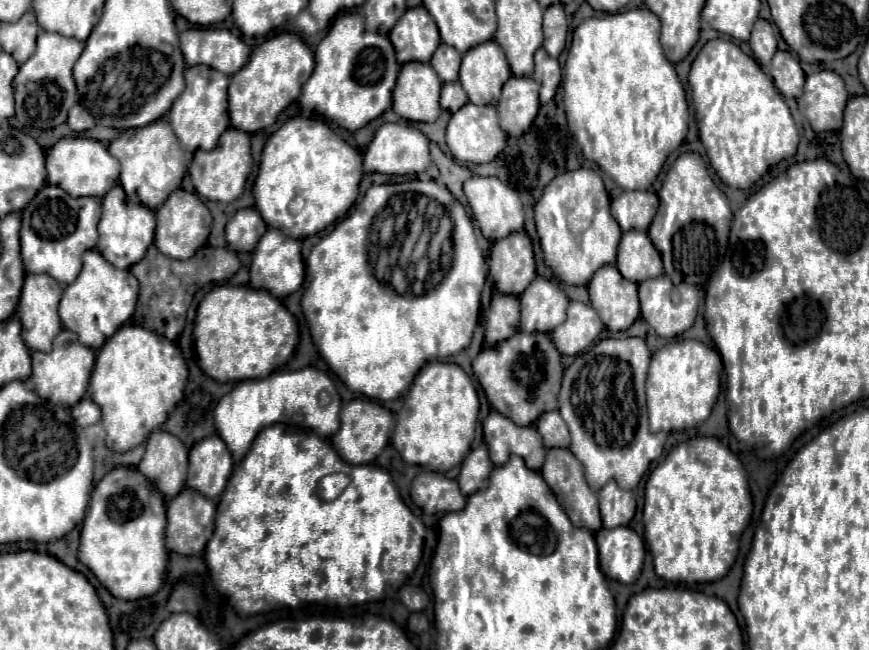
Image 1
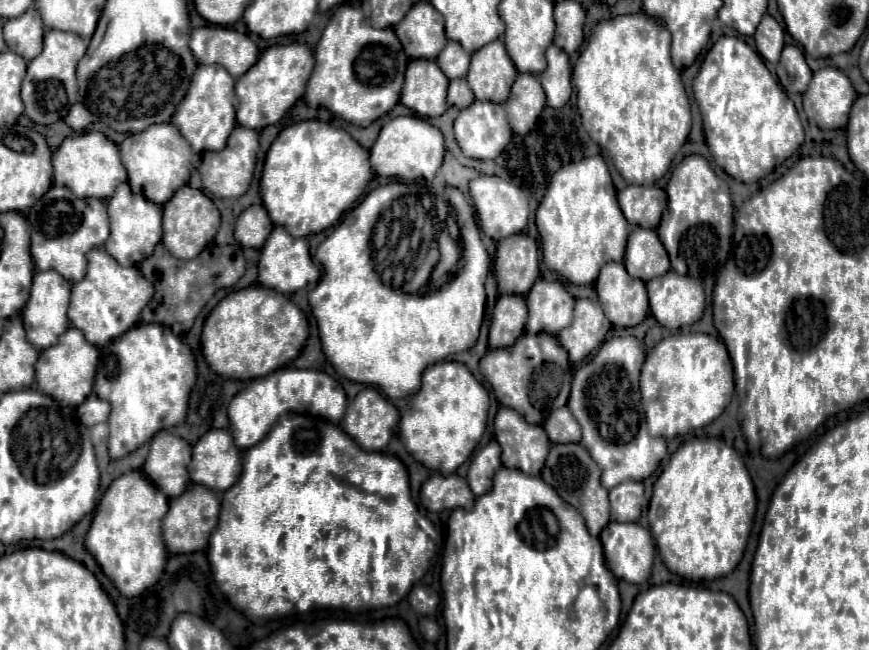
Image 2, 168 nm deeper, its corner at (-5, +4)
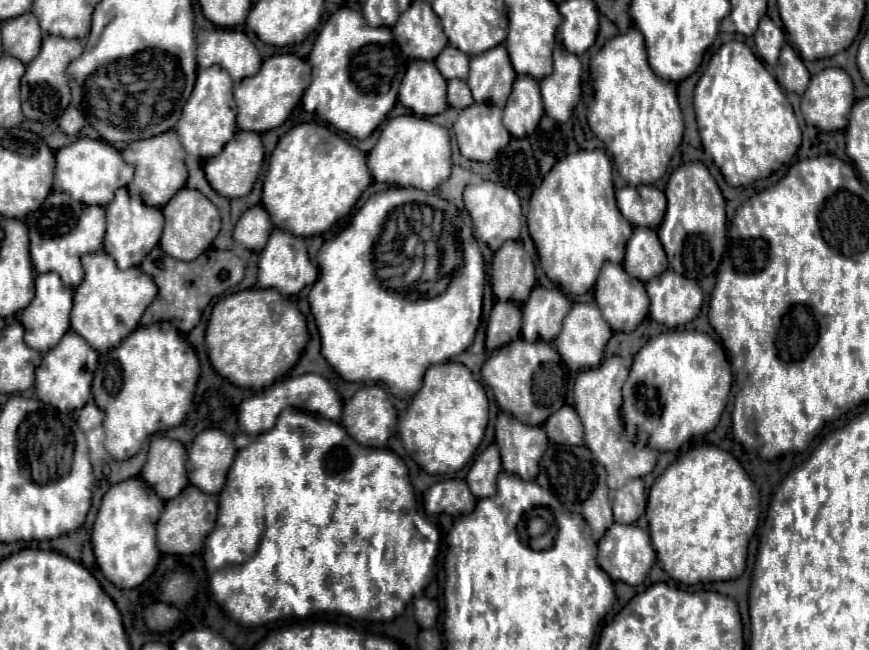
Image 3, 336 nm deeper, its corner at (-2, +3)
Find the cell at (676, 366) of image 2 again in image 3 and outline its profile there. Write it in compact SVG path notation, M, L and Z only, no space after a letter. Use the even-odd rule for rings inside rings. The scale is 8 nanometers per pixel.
M674 330L648 340L634 356L630 376L622 388L622 418L638 446L638 436L648 434L648 446L658 452L678 452L694 436L708 434L716 428L720 414L728 402L732 386L732 370L722 346L704 332Z

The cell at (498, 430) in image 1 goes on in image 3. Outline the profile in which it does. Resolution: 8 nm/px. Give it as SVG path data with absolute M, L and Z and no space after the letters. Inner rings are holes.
M498 414L496 444L506 472L522 480L534 480L538 476L540 458L548 446L544 428L526 426L510 414Z

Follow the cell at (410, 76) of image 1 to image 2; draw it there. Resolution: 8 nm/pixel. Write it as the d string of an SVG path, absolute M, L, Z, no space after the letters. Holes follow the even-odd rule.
M413 59L407 65L401 103L421 117L439 117L447 111L449 79L431 59Z

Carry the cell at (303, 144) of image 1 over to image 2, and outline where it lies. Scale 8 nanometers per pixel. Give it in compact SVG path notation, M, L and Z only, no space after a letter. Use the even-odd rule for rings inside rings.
M309 119L285 127L273 141L265 157L261 197L275 225L285 227L291 235L307 237L337 223L361 197L371 177L367 149L347 131L319 119Z

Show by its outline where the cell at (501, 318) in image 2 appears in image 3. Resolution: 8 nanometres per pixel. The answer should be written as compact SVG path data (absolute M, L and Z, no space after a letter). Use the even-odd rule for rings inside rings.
M498 302L492 308L490 322L486 328L486 350L492 352L510 340L520 336L522 312L514 302Z

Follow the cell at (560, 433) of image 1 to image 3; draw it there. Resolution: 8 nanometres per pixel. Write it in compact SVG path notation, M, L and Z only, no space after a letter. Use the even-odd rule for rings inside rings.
M564 404L554 416L550 416L544 426L548 438L556 444L584 444L584 432L582 422L578 420L578 414L572 406Z

